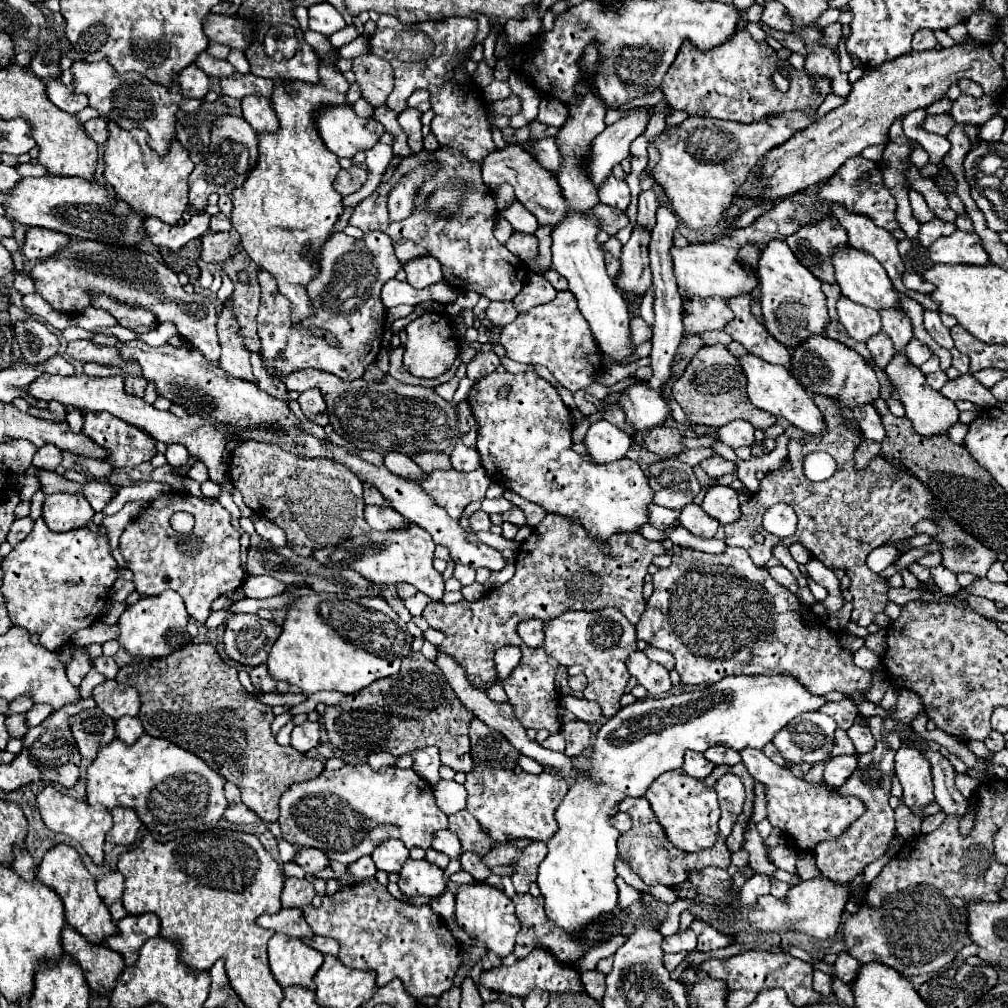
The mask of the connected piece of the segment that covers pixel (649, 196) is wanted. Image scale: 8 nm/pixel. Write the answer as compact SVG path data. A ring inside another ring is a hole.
M652 189L642 191L638 195L638 219L636 219L636 223L652 229L656 223L656 207L658 207L658 199L656 199L654 191Z

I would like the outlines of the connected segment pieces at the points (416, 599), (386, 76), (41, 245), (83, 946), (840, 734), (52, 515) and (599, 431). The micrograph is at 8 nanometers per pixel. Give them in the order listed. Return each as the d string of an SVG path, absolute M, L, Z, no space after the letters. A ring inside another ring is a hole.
M418 593L418 595L414 595L414 597L410 597L410 599L404 601L406 609L408 609L412 615L420 615L428 603L430 603L430 597L428 597L428 595L422 595L422 593Z
M372 53L354 59L352 71L362 87L362 97L366 97L374 107L386 103L386 97L394 89L394 73L386 59Z
M30 227L26 231L22 255L36 261L36 259L46 259L56 253L56 249L64 247L68 243L68 235L62 235L58 231L46 231L42 227Z
M70 925L62 929L62 947L80 963L86 983L96 995L108 995L114 989L116 979L124 969L122 955L106 945L86 943L86 939Z
M836 729L832 755L850 755L850 753L856 753L856 749L854 749L854 743L850 741L850 737L846 735L846 731L844 731L844 729Z
M74 493L48 495L42 511L42 519L46 521L48 529L56 533L86 527L92 515L94 509L90 507L90 503L82 495L74 495Z
M600 419L590 425L584 443L588 445L588 455L596 463L608 463L628 453L632 447L632 437L626 435L620 427L614 427L614 423Z

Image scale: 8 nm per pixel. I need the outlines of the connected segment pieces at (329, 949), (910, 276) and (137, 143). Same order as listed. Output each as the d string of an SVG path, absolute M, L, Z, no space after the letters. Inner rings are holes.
M312 937L306 941L312 949L320 951L322 955L338 955L338 941L328 937Z
M906 271L906 275L902 275L902 283L908 291L916 291L916 293L926 293L930 295L934 291L934 285L926 279L922 279L918 273L914 271Z
M114 121L108 123L110 137L104 143L104 177L114 189L116 197L132 207L132 211L144 213L146 217L158 217L166 225L176 225L182 213L188 209L188 177L194 163L188 151L176 141L170 153L162 159L148 145L148 133L144 129L120 129Z

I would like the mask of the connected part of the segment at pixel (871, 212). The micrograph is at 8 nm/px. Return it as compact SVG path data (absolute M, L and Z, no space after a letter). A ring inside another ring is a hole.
M856 155L856 157L848 159L838 169L838 173L834 173L834 177L830 177L830 183L826 183L820 189L820 197L828 199L828 201L838 201L838 203L842 203L844 207L848 207L854 213L868 215L870 219L874 219L874 223L878 223L878 227L884 227L888 231L894 231L898 227L898 221L894 217L894 213L896 213L896 201L894 201L894 197L890 195L890 191L882 183L880 165L874 163L874 161L864 159L862 155ZM868 171L870 171L868 181L860 181Z

